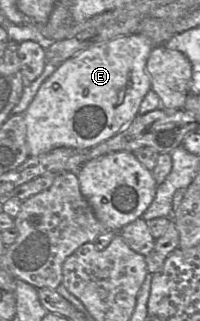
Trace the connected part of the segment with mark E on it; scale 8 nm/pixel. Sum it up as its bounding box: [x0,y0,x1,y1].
[24,33,154,156]

